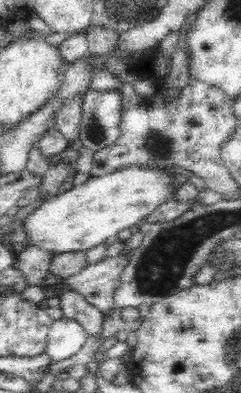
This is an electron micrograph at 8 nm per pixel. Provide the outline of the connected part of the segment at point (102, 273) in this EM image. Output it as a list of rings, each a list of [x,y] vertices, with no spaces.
[[[131,254],[119,255],[109,259],[102,259],[97,263],[87,264],[79,273],[62,279],[60,284],[48,284],[44,286],[48,296],[61,296],[66,291],[72,291],[84,297],[89,305],[103,312],[105,316],[110,314],[114,306],[114,290],[120,280],[120,272],[126,266]]]

